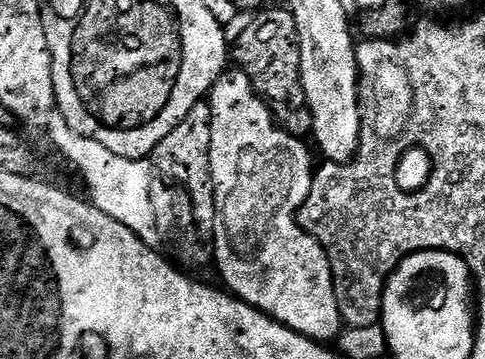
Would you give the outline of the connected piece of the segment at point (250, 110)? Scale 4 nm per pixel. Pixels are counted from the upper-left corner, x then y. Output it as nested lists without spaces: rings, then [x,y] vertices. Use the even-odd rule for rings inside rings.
[[[240,68],[222,74],[207,101],[211,108],[211,176],[215,200],[213,256],[228,293],[305,338],[331,341],[333,332],[338,333],[343,326],[335,300],[331,264],[327,252],[301,227],[298,214],[311,192],[315,173],[315,162],[309,159],[308,148],[298,135],[279,125],[265,99],[254,90],[253,81]]]

